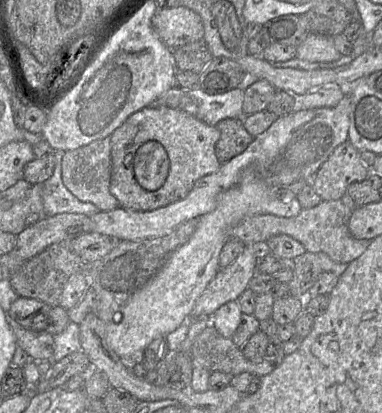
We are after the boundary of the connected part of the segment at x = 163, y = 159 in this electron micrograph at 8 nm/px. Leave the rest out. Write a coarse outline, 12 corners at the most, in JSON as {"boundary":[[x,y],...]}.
{"boundary":[[145,107],[110,135],[110,193],[152,211],[222,165],[217,126]]}

